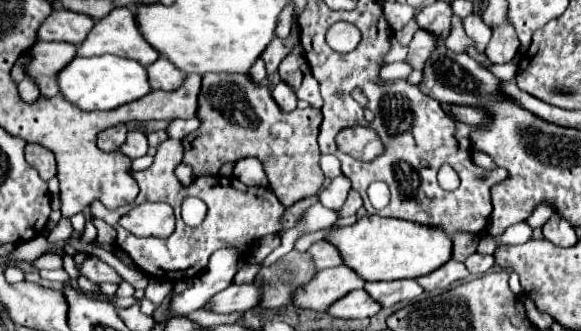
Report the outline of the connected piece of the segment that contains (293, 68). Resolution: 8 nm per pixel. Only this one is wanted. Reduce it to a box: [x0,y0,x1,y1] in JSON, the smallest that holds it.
[280,43,304,89]

